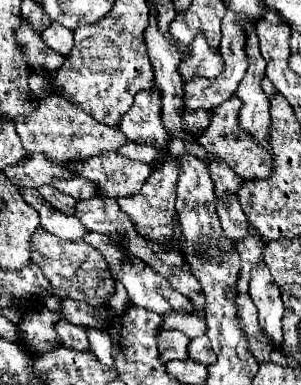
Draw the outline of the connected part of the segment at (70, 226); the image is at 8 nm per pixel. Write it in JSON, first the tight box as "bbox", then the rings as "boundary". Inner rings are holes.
{"bbox":[19,189,89,239],"boundary":[[[19,189],[21,197],[33,205],[33,209],[41,215],[41,223],[47,231],[51,231],[53,235],[61,237],[61,239],[81,239],[85,233],[89,233],[81,221],[75,215],[65,215],[59,209],[55,209],[51,203],[47,203],[37,189]]]}

